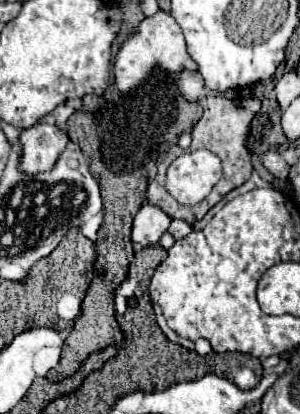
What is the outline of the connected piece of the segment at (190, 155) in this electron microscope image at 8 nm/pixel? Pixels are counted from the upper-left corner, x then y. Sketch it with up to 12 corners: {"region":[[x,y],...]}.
{"region":[[209,150],[184,153],[168,168],[179,204],[208,196],[222,170]]}

